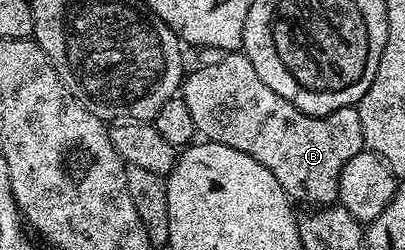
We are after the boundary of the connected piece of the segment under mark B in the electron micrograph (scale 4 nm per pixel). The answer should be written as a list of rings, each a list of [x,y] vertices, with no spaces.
[[[240,50],[227,53],[222,62],[200,64],[193,72],[191,69],[182,81],[182,95],[194,117],[197,133],[205,141],[242,150],[242,154],[250,154],[254,162],[262,162],[262,166],[278,178],[278,186],[282,186],[284,193],[296,202],[301,200],[304,204],[316,204],[312,206],[335,205],[340,199],[342,166],[346,166],[346,162],[364,148],[362,118],[358,118],[355,106],[339,108],[328,116],[307,116],[286,102],[282,94],[274,94],[274,90],[258,78],[258,70],[254,70],[250,58]]]

